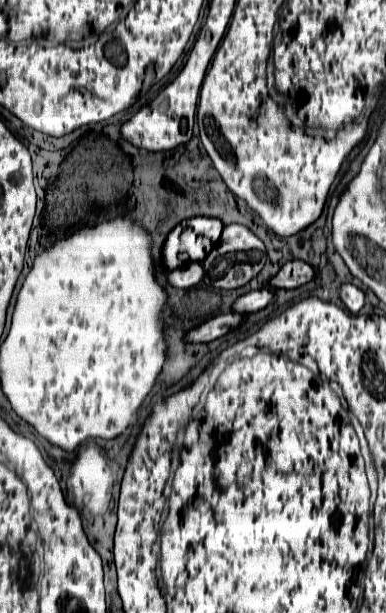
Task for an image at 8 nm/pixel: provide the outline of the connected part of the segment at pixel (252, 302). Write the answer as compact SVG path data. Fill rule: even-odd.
M259 289L259 291L251 291L243 297L239 297L233 305L233 311L237 311L237 313L255 313L255 311L265 309L273 301L275 301L275 293L271 289Z

